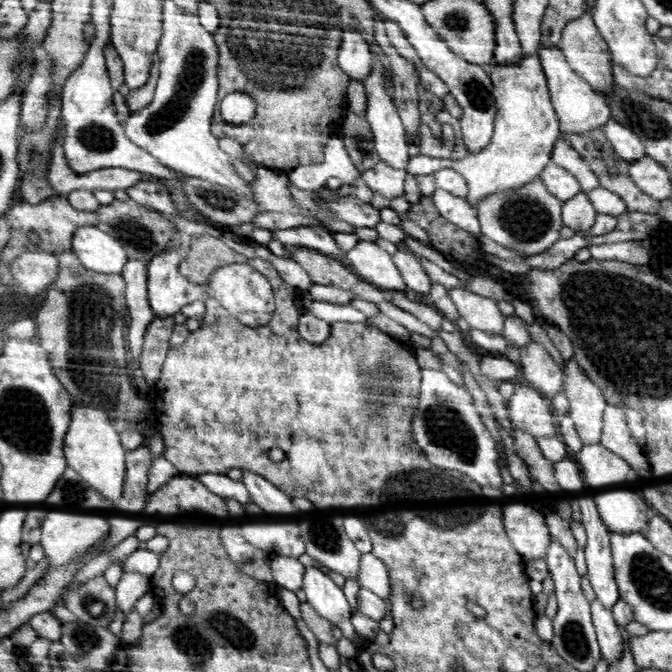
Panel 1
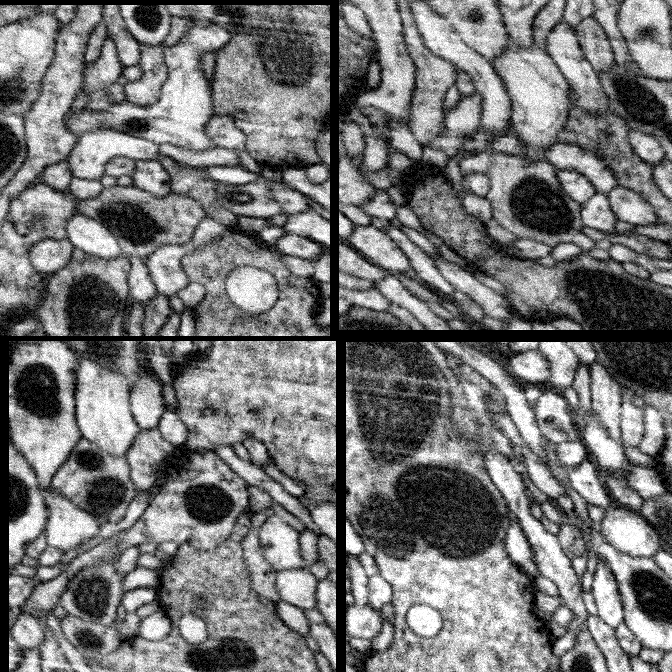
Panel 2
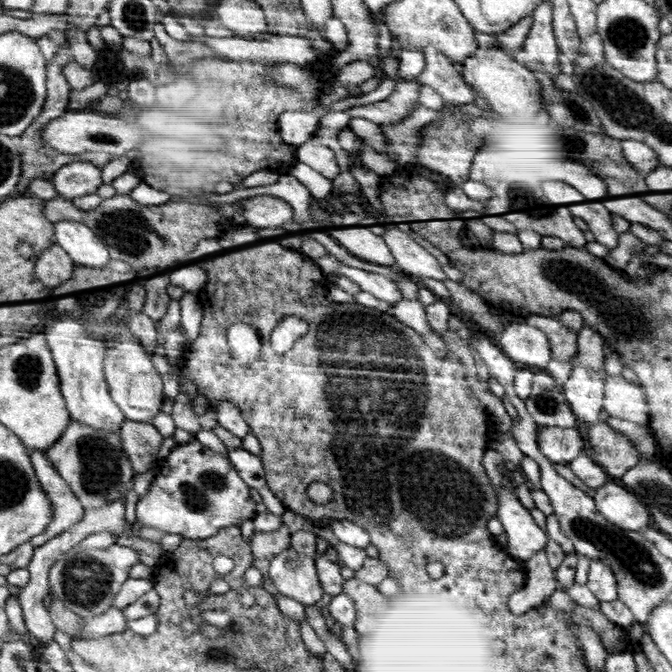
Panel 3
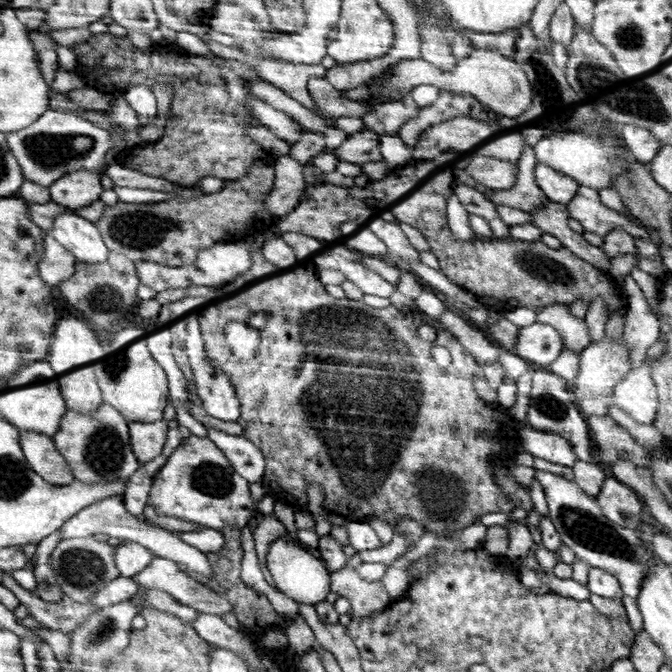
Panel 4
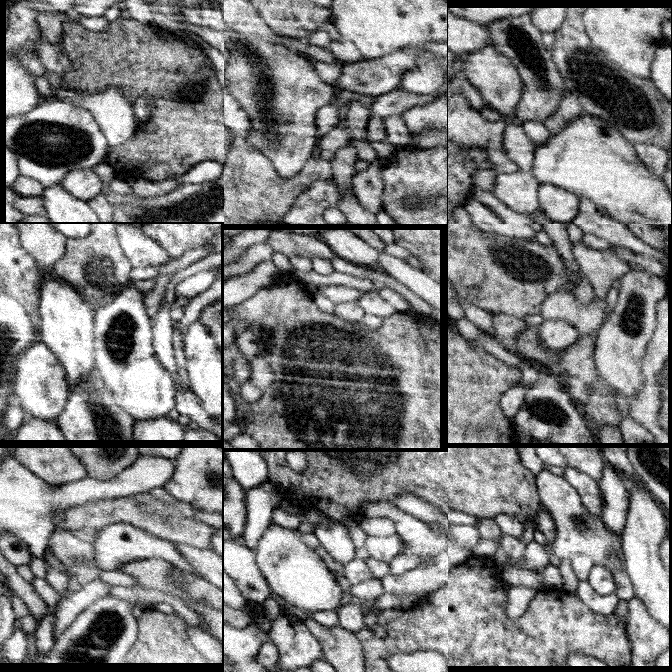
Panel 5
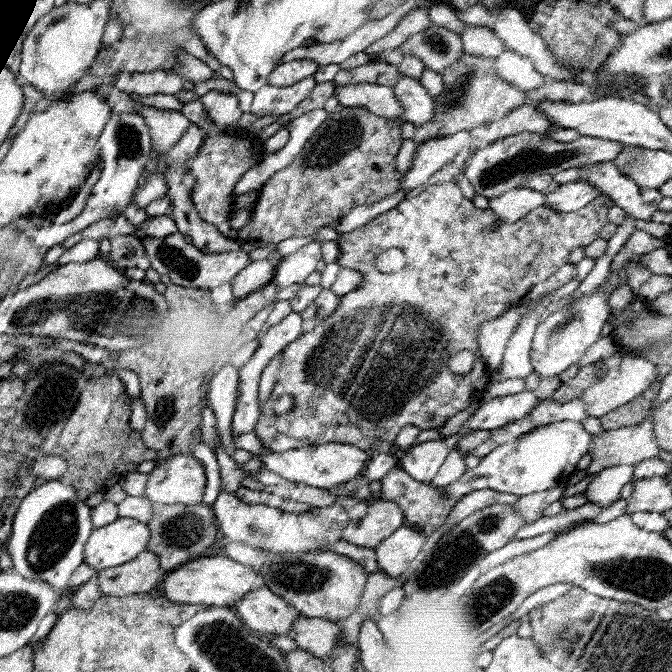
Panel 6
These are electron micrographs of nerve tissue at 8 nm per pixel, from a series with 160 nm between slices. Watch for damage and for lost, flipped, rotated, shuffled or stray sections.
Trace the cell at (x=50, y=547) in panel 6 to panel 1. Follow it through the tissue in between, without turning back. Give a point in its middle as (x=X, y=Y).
(x=176, y=129)

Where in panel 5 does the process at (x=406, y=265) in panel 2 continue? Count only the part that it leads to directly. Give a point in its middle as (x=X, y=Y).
(x=346, y=245)

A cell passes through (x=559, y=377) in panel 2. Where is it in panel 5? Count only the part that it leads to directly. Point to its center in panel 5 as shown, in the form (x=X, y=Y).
(x=588, y=318)

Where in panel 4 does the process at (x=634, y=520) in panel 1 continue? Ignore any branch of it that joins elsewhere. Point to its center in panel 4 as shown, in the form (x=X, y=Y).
(x=625, y=508)

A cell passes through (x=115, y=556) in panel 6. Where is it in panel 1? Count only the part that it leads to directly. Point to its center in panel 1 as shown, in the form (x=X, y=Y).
(x=98, y=252)

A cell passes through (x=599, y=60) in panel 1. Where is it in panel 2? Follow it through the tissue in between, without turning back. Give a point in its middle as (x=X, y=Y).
(x=596, y=47)

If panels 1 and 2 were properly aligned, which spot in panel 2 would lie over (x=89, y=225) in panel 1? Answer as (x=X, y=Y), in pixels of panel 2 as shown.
(x=94, y=214)

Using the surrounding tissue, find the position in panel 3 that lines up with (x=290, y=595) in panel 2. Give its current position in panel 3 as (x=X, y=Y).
(x=284, y=588)

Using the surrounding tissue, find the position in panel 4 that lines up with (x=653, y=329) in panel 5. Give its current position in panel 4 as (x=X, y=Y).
(x=656, y=329)

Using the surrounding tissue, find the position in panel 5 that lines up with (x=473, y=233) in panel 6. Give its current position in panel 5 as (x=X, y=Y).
(x=479, y=418)

